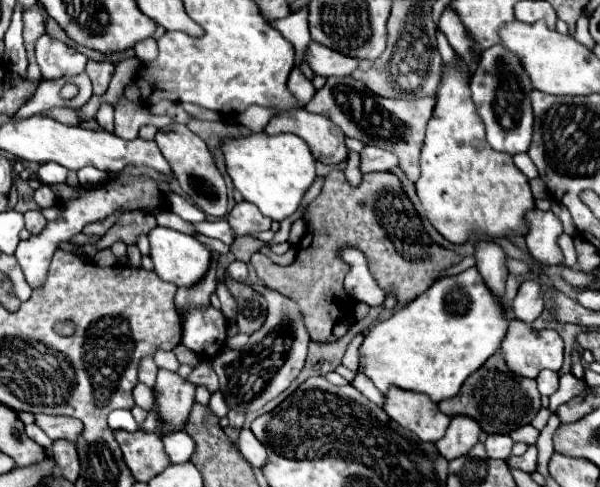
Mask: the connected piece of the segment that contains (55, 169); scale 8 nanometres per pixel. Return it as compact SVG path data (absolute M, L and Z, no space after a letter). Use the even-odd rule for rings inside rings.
M43 163L39 167L39 171L35 173L35 177L45 183L45 185L55 185L55 183L65 183L67 179L67 169L63 169L61 165L55 163Z

